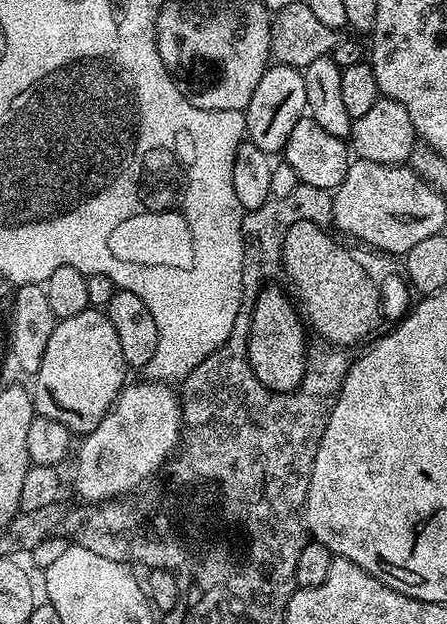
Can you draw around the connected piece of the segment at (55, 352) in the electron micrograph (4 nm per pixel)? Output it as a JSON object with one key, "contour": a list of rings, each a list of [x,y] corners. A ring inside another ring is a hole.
{"contour":[[[89,307],[81,311],[81,315],[56,320],[41,367],[33,374],[36,414],[61,423],[72,435],[89,434],[119,398],[128,380],[127,373],[129,367],[121,355],[117,331],[113,331],[113,323],[106,312]]]}

